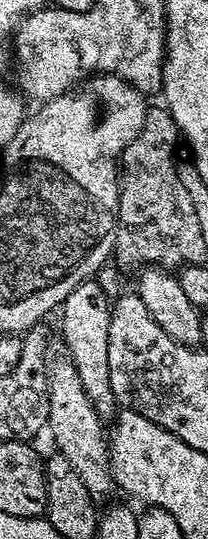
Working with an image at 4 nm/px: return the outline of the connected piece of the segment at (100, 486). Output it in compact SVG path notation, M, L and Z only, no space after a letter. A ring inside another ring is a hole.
M62 358L50 365L47 373L48 418L46 427L51 430L55 439L58 455L68 459L69 466L76 470L83 481L91 499L101 502L104 496L115 488L114 476L111 473L110 449L105 439L105 426L96 415L95 408L89 402L85 390L81 386L81 378L77 378L77 370L70 359Z

